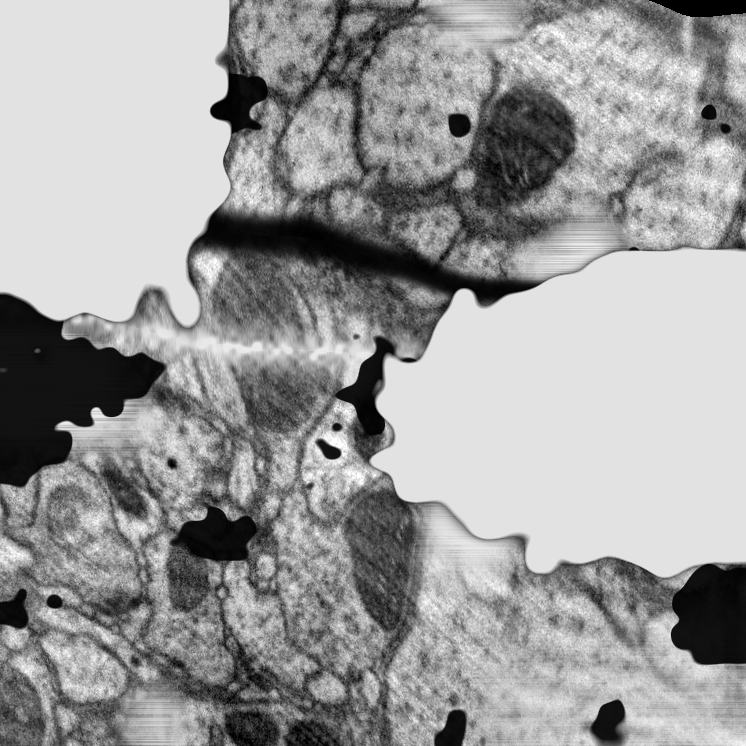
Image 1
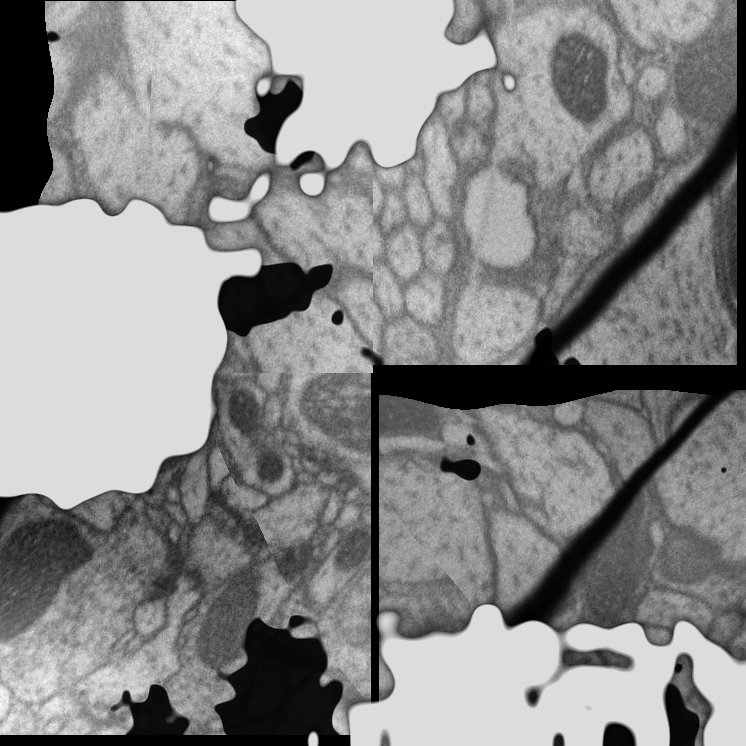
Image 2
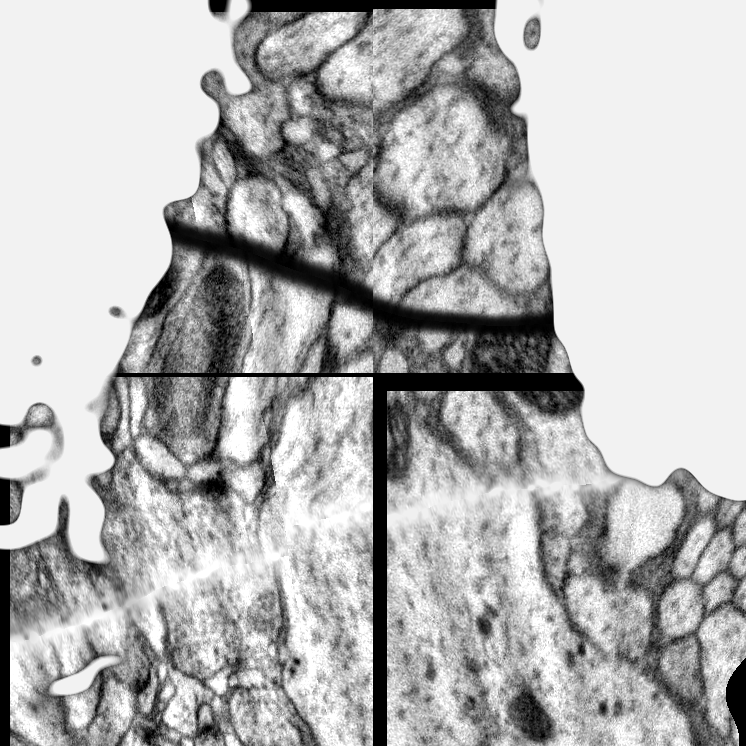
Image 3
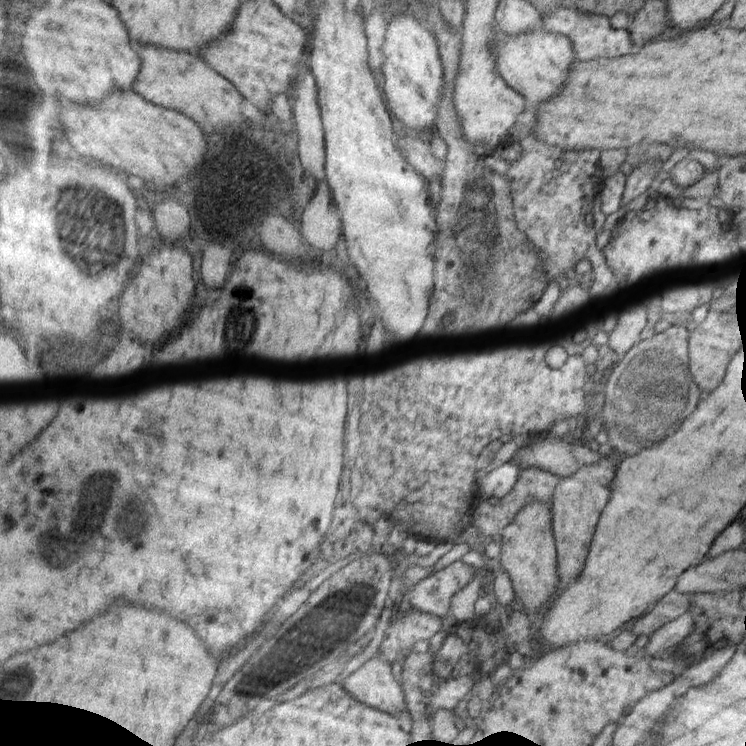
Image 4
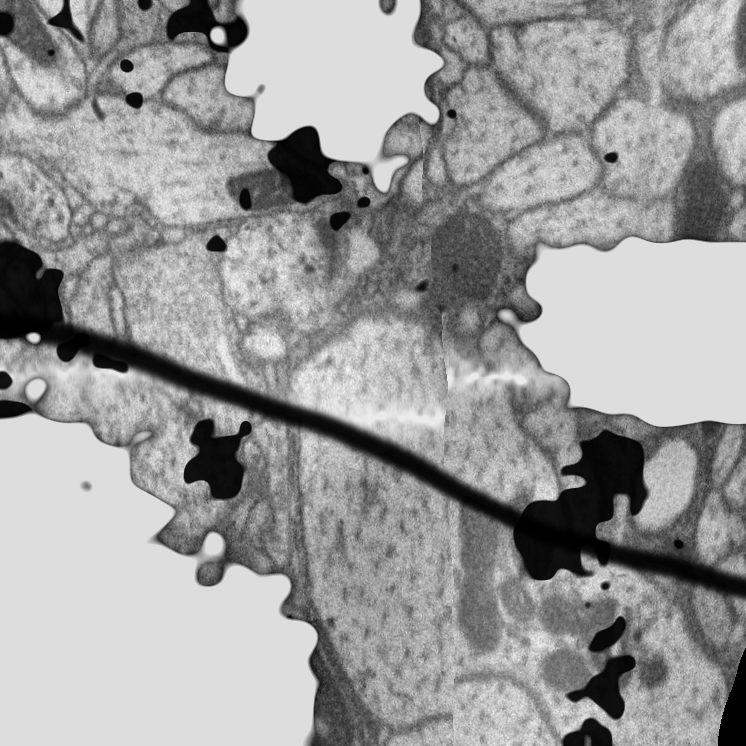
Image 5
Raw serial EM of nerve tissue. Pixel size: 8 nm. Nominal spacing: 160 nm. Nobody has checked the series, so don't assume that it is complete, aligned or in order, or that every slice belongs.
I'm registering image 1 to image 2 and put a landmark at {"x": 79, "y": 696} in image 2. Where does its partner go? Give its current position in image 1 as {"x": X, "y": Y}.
{"x": 300, "y": 655}

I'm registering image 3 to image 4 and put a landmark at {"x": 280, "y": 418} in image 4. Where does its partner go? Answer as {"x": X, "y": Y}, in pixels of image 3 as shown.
{"x": 329, "y": 545}

